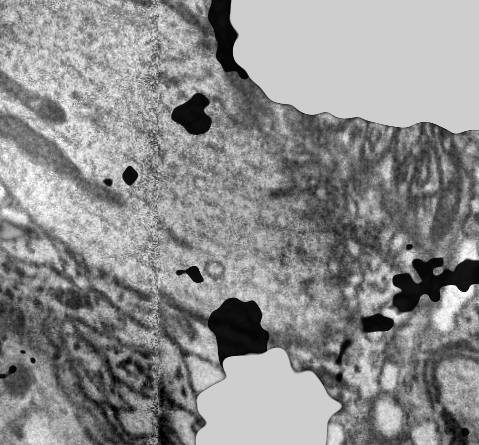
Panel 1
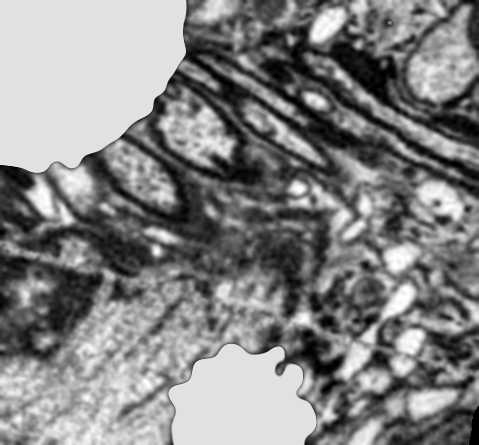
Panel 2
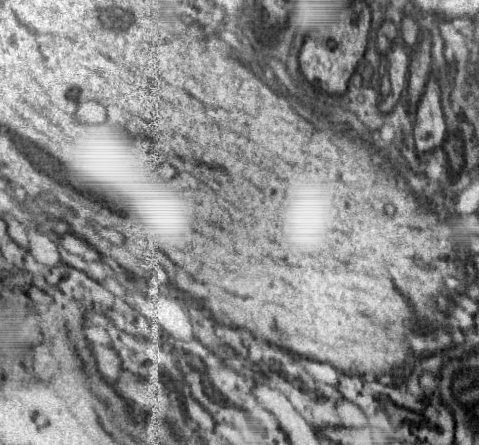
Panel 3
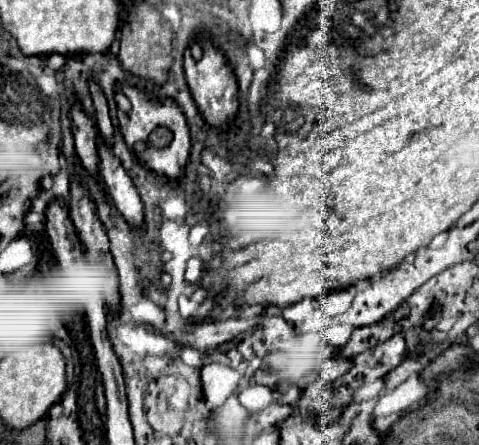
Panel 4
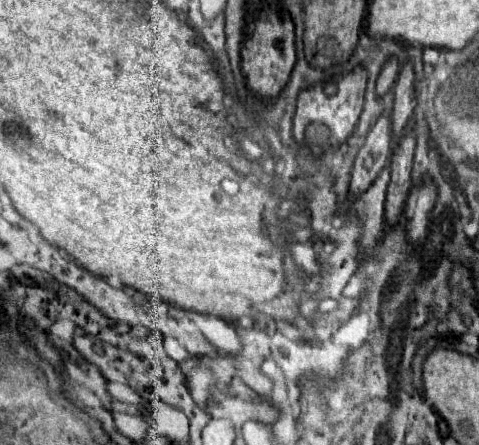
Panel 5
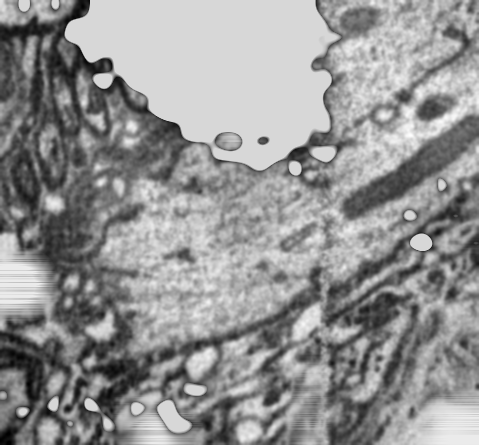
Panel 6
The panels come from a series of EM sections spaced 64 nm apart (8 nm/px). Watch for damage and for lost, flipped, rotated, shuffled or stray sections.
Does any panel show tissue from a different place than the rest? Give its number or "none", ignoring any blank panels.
none

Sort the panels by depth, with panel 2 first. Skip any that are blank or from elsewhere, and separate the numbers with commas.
2, 4, 5, 1, 6, 3

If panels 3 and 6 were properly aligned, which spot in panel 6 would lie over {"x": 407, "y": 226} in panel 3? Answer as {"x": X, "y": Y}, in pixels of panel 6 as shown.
{"x": 71, "y": 226}

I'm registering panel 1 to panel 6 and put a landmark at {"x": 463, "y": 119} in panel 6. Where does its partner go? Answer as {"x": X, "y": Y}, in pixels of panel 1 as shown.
{"x": 15, "y": 119}

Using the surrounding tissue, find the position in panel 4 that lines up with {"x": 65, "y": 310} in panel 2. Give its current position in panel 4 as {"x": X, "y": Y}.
{"x": 368, "y": 77}

